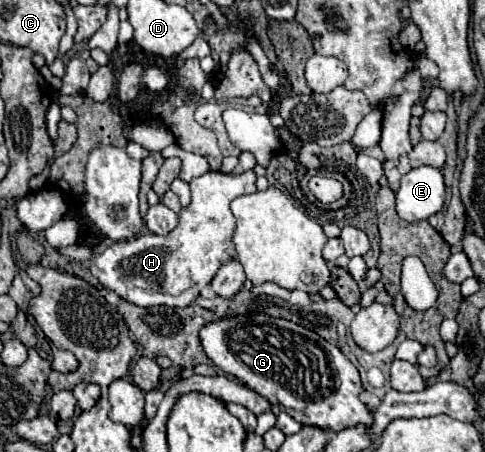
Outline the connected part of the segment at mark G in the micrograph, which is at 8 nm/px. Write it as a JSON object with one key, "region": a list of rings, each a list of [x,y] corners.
{"region":[[[238,315],[208,323],[200,339],[218,369],[234,375],[302,425],[342,431],[354,425],[370,427],[374,421],[370,409],[360,401],[364,387],[358,369],[336,345],[302,325],[268,315]]]}

